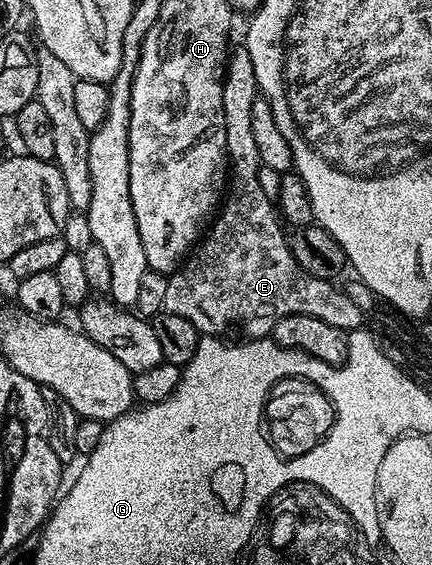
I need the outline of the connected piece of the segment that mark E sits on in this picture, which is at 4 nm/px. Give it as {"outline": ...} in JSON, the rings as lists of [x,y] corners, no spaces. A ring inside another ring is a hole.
{"outline":[[[240,46],[240,49],[238,49],[236,53],[234,52],[235,51],[227,57],[227,67],[224,70],[224,85],[222,86],[222,107],[223,113],[225,114],[225,150],[227,152],[227,167],[230,169],[230,179],[227,181],[226,195],[223,197],[222,207],[219,209],[218,215],[211,221],[210,227],[212,226],[212,229],[210,229],[210,227],[207,229],[206,235],[203,237],[199,247],[195,249],[194,255],[184,260],[180,267],[168,276],[166,302],[164,303],[163,311],[169,312],[170,314],[178,314],[178,318],[186,318],[186,322],[190,322],[194,325],[201,334],[220,334],[220,331],[222,331],[231,320],[237,320],[237,322],[240,323],[241,330],[245,332],[243,334],[245,337],[264,338],[271,333],[275,323],[278,322],[279,319],[286,318],[287,315],[314,315],[323,320],[323,322],[328,322],[331,326],[336,326],[344,332],[353,332],[353,330],[361,327],[361,325],[365,323],[365,313],[360,312],[358,306],[354,306],[354,302],[350,302],[350,298],[346,298],[346,294],[339,287],[333,286],[329,281],[323,280],[322,278],[314,278],[310,274],[306,274],[306,270],[302,270],[302,266],[298,266],[286,232],[284,236],[283,230],[285,231],[285,229],[278,219],[277,209],[273,207],[269,201],[265,200],[262,186],[258,184],[258,170],[261,163],[258,146],[254,142],[254,134],[252,133],[254,130],[254,122],[252,121],[254,102],[258,98],[258,89],[256,79],[254,78],[254,64],[250,62],[250,54],[248,53],[247,47]]]}

